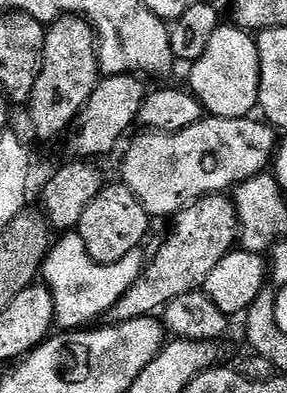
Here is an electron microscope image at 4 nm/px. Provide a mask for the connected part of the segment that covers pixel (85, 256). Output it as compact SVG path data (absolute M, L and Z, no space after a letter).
M63 234L60 240L50 245L44 259L41 276L46 287L51 289L55 303L55 324L63 330L79 330L90 320L103 317L133 286L137 275L135 256L127 255L116 264L99 264L85 250L83 239L77 234Z

